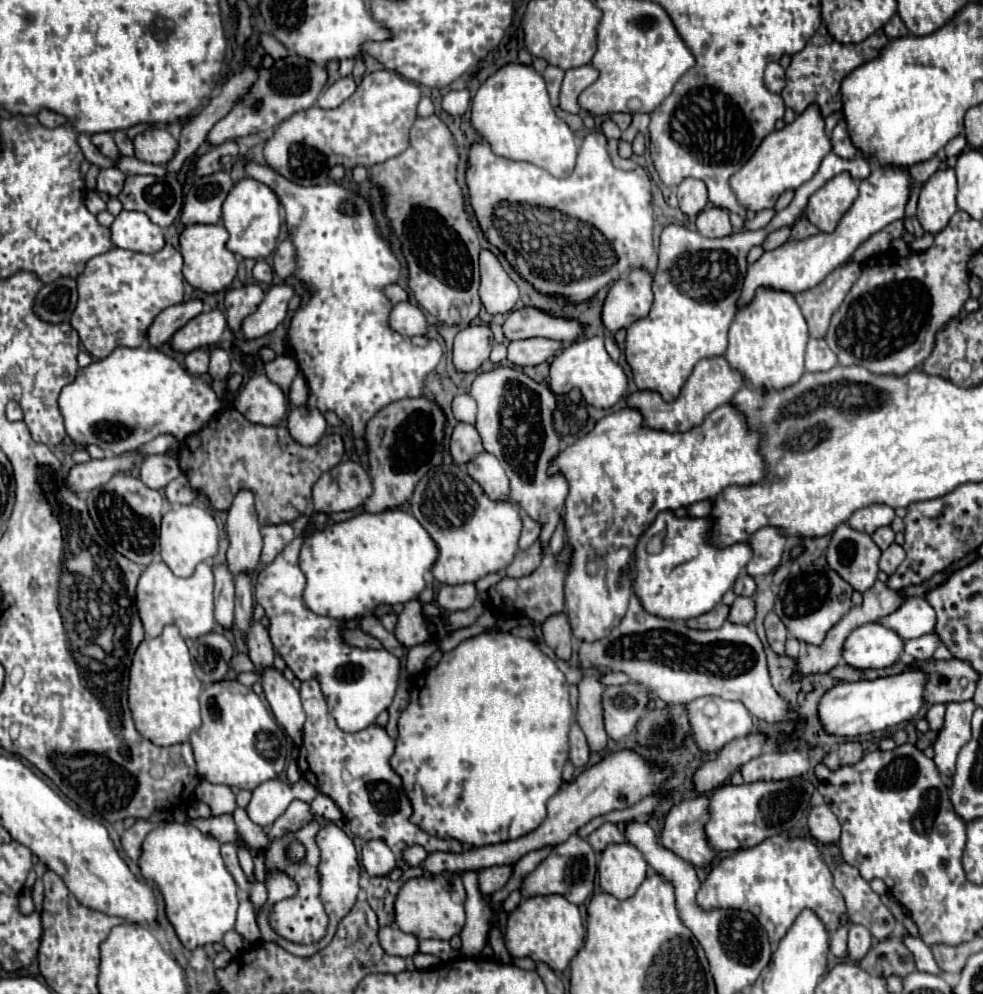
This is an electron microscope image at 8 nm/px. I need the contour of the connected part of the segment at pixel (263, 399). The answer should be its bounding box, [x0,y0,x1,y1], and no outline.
[233,373,287,425]

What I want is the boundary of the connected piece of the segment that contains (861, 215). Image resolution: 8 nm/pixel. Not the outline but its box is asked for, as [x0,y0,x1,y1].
[737,169,913,307]

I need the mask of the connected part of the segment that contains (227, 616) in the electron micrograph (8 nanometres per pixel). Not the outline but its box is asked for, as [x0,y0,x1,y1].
[215,565,235,629]

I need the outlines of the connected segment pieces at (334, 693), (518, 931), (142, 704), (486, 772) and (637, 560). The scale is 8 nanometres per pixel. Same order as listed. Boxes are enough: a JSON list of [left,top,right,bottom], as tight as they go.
[[255,535,399,731],[505,895,583,971],[129,625,203,747],[389,633,573,847],[631,511,751,621]]

